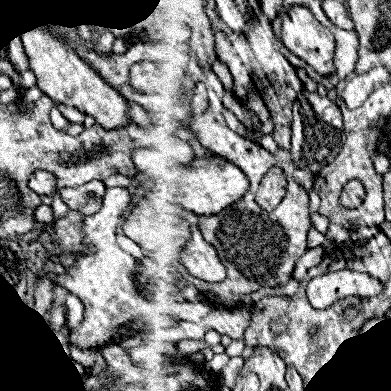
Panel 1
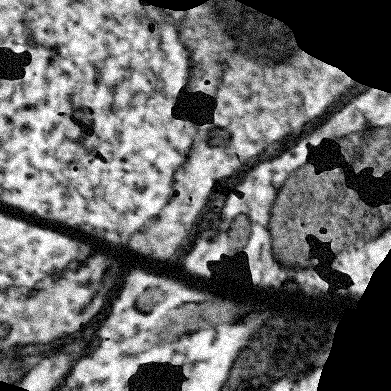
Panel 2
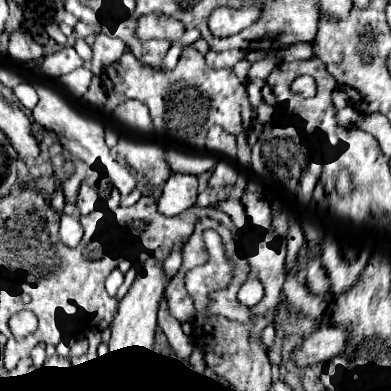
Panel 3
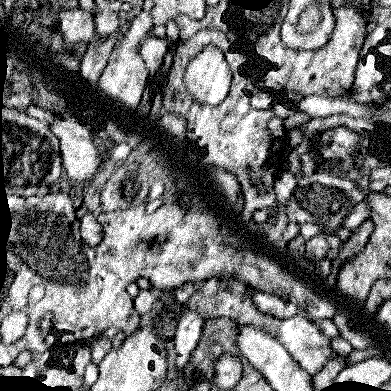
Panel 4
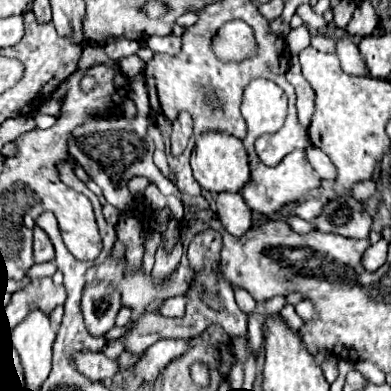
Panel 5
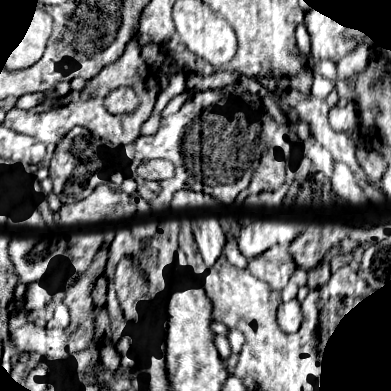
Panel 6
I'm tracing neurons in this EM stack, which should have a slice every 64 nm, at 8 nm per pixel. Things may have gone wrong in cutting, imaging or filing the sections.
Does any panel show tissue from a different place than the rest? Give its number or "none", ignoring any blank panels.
2

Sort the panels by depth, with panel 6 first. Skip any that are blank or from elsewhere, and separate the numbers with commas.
6, 1, 3, 5, 4

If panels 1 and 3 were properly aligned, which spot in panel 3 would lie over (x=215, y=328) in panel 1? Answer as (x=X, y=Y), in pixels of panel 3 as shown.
(x=88, y=54)

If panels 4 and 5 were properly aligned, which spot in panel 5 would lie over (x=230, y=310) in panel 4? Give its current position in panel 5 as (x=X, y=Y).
(x=208, y=318)

